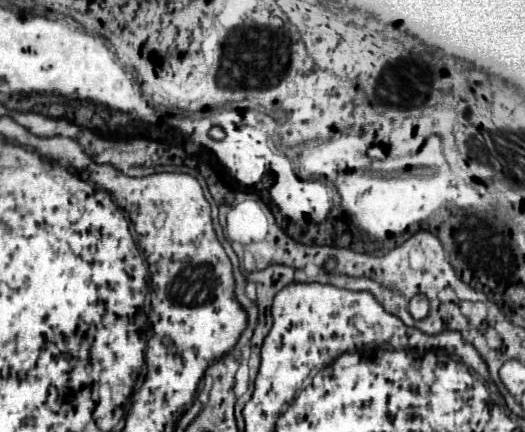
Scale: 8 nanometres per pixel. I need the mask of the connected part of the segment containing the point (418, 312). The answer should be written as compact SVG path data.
M416 294L416 296L410 300L408 310L410 310L412 318L416 318L416 320L424 318L424 316L428 314L428 298L426 298L424 294Z

